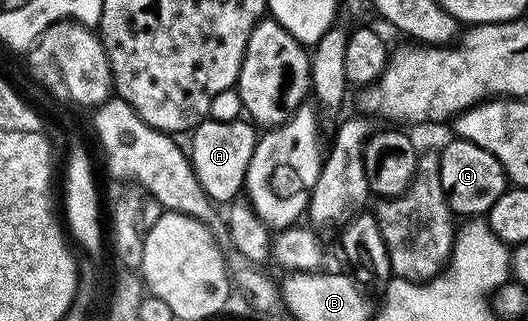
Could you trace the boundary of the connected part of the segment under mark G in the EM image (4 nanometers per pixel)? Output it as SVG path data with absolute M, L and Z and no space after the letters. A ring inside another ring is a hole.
M452 138L452 141L445 146L444 149L439 149L438 155L440 157L440 177L442 178L442 194L446 198L446 202L450 206L453 214L460 218L480 218L483 217L489 210L490 206L494 206L494 202L498 202L498 198L509 187L510 181L504 174L504 167L498 162L498 158L494 158L494 154L490 154L486 150L482 150L482 146L478 146L469 140L461 140L459 138Z

